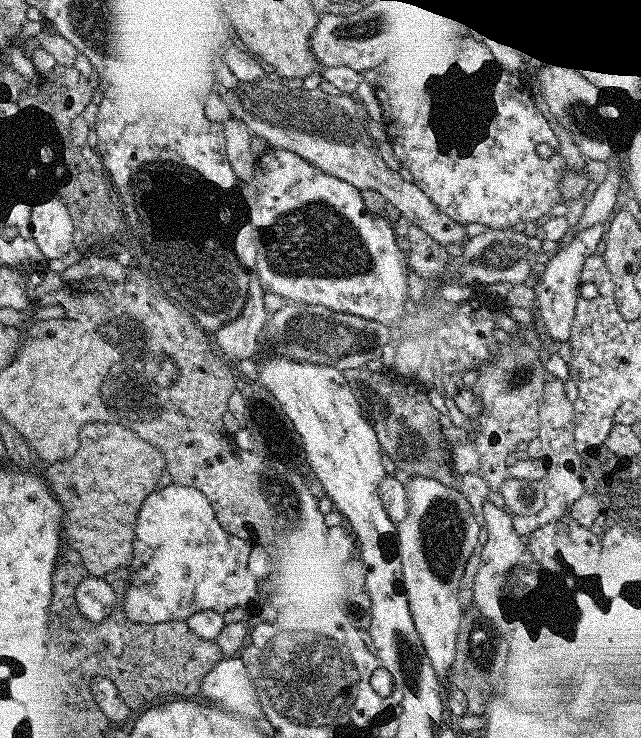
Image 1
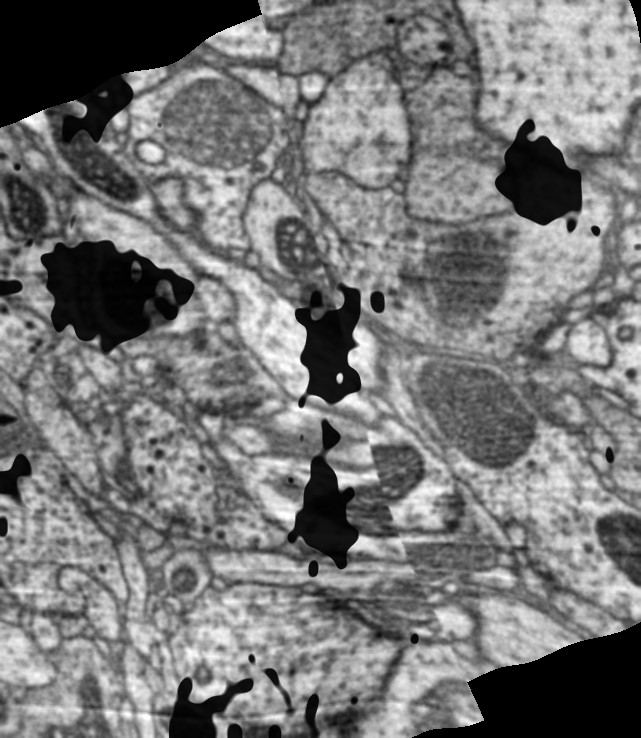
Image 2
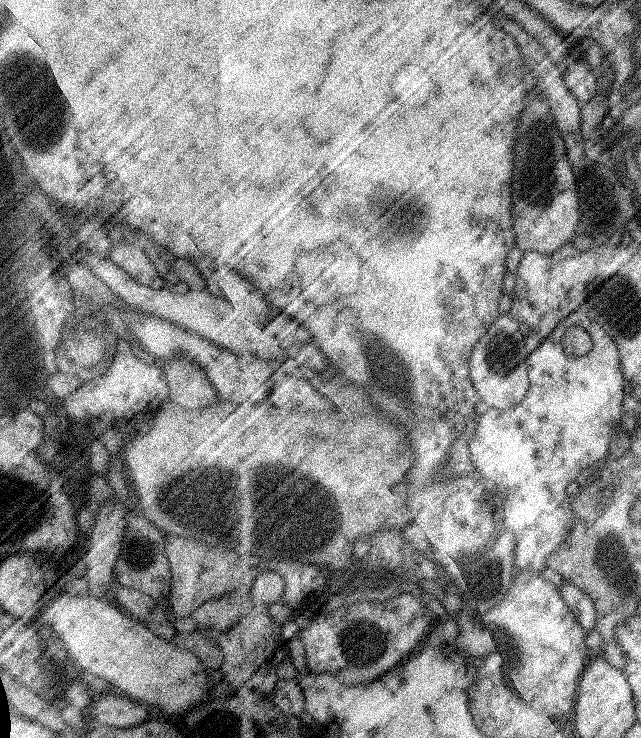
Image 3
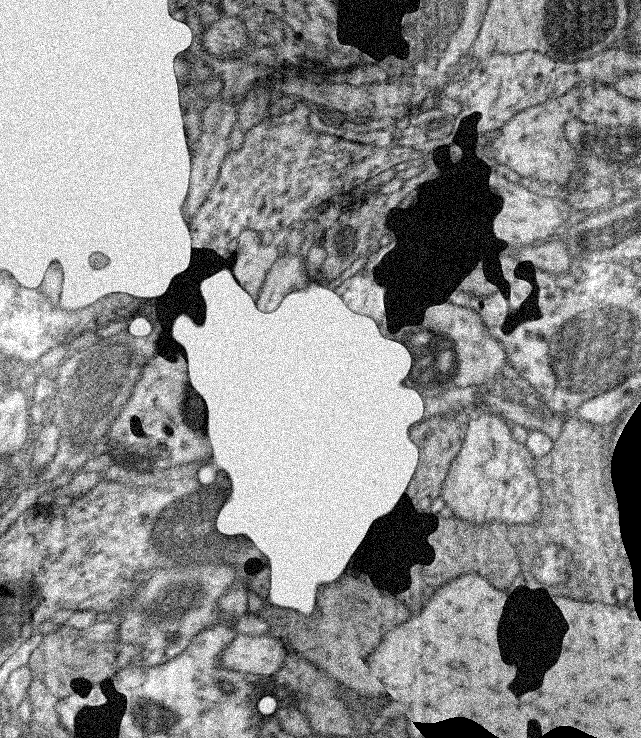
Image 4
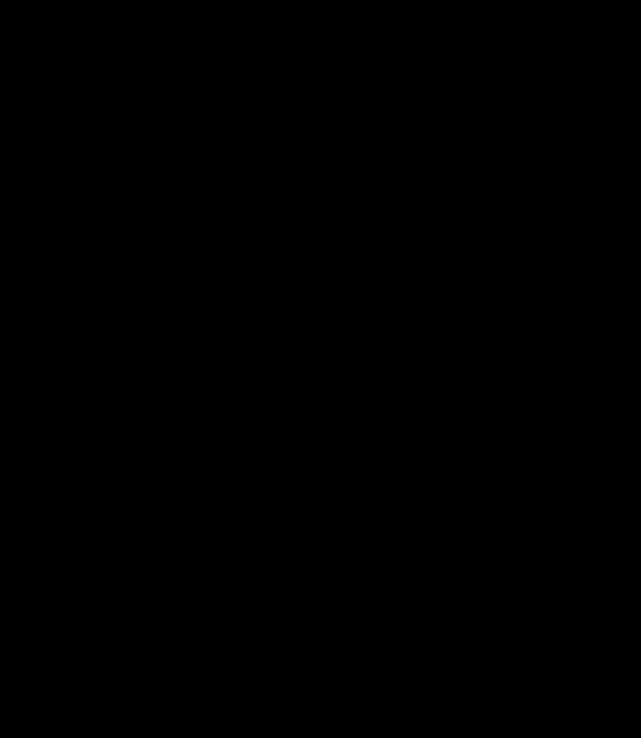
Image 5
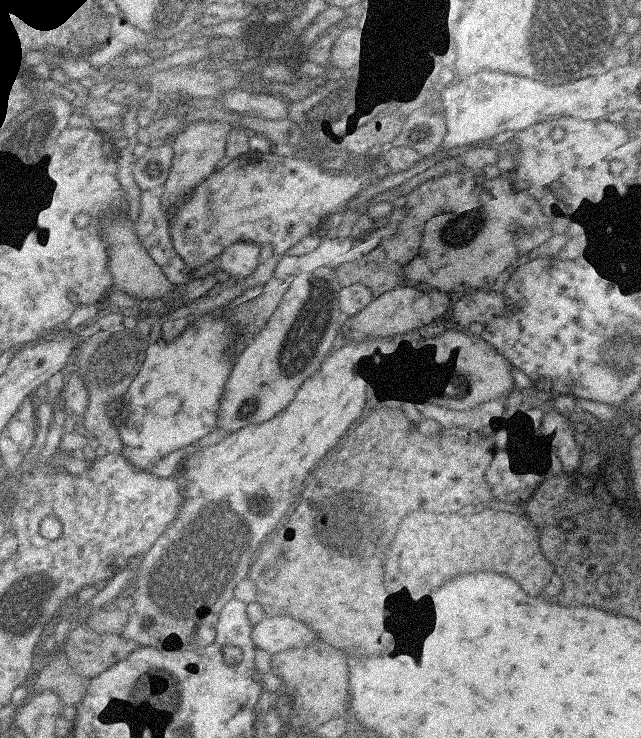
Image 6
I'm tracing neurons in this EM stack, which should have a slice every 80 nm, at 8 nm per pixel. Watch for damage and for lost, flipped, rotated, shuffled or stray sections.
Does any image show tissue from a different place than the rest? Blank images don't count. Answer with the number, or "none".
3

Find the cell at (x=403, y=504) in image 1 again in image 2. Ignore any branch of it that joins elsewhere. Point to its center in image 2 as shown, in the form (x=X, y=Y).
(x=218, y=301)

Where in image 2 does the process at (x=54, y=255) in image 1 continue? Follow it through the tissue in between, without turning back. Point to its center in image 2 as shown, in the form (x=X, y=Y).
(x=588, y=340)

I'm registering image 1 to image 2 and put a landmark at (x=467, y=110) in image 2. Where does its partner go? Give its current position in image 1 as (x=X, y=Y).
(x=88, y=520)

